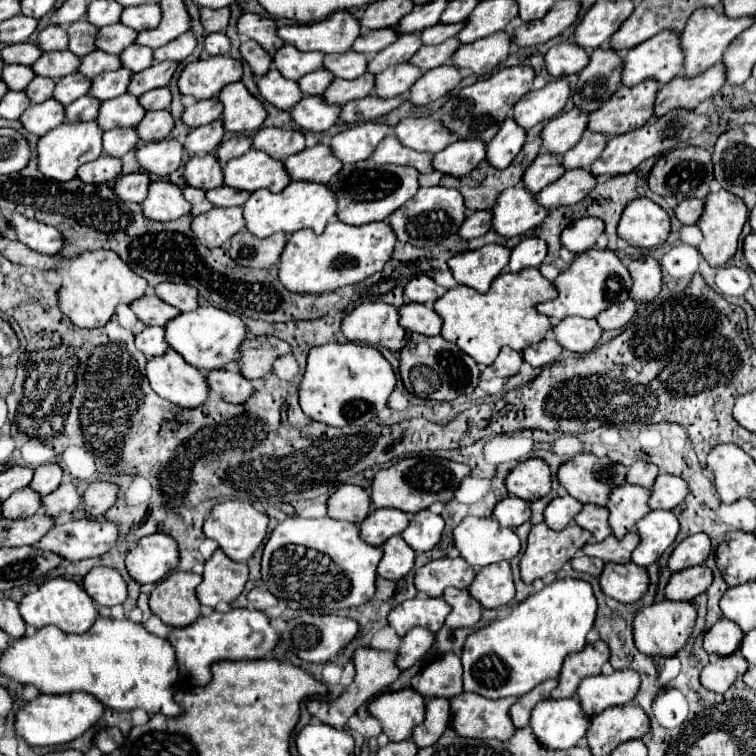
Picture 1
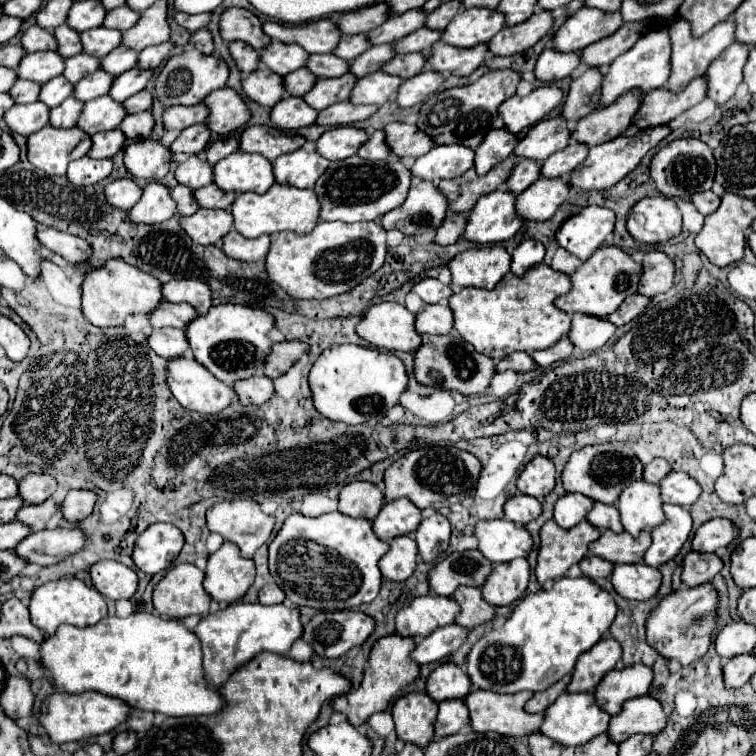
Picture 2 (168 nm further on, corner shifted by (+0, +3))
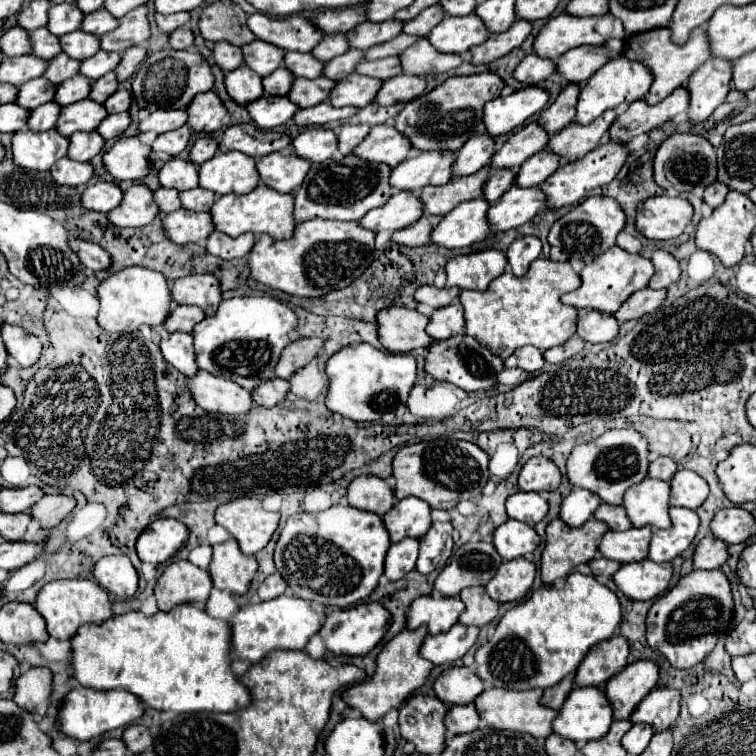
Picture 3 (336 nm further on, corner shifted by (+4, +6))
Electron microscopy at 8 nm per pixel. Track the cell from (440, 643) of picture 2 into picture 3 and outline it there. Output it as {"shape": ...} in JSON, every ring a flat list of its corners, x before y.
{"shape":[[453,625,447,633,427,635,421,645,421,657,431,661,433,665,453,663,461,659,477,641,479,627,475,625]]}

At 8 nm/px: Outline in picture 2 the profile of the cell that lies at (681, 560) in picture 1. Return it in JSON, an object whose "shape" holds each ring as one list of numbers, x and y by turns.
{"shape":[[713,518,695,532,691,546,695,552,715,552,717,548,723,548,733,542,735,536,737,528,733,526,733,522,725,518]]}

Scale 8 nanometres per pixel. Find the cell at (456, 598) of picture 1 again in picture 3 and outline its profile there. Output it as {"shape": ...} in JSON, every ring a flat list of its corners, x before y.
{"shape":[[469,587,463,589,459,599,467,605,463,615,459,617,461,625,477,625,483,627,491,623,499,613,499,603,493,601,483,587]]}

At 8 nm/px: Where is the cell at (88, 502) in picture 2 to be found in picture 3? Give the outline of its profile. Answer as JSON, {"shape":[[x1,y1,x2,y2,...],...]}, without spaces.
{"shape":[[45,495,37,505,31,507,29,515,39,521,43,529,55,527,63,517,67,517,75,507,75,501,65,495]]}

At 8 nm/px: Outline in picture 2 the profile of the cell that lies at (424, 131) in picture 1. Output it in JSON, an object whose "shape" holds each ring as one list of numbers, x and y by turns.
{"shape":[[391,122,385,126,385,136,391,152,399,158,419,158,433,148,431,136,425,136,413,124]]}

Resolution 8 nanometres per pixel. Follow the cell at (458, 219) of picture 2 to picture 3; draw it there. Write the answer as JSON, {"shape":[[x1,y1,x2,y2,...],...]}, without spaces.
{"shape":[[423,215,419,221,415,221,413,225,401,229,401,231,395,231,391,235,391,241,393,243,399,243,399,245,407,245,407,247,419,247,419,245,427,245,429,243,429,233,431,229,439,223,441,217,437,215]]}

